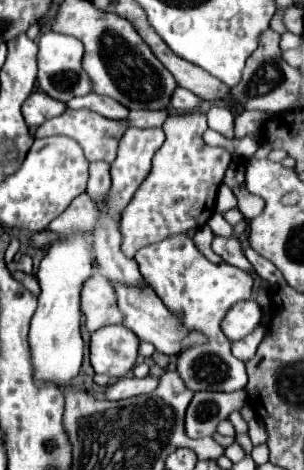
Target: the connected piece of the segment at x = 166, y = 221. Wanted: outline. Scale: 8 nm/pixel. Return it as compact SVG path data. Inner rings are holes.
M173 112L165 120L163 132L167 138L153 158L149 176L135 192L119 222L123 234L121 250L125 256L133 258L137 250L161 242L173 234L199 230L213 216L217 190L223 184L225 170L231 164L231 154L225 148L207 146L201 138L205 130L207 118L203 112Z

